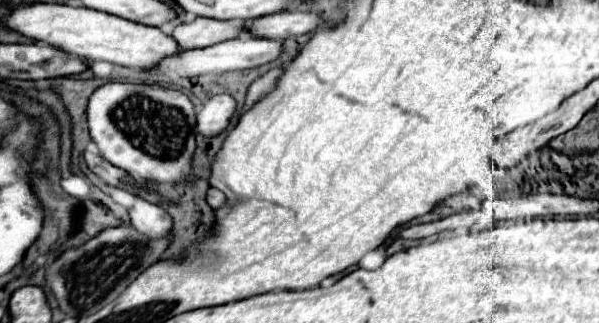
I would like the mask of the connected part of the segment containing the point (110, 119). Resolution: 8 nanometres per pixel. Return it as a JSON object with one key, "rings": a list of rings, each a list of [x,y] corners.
{"rings":[[[118,81],[104,83],[90,97],[88,127],[102,157],[132,177],[154,179],[158,183],[178,183],[186,179],[186,171],[190,169],[190,159],[196,149],[196,115],[192,101],[184,93],[164,89],[160,85],[132,85]]]}

